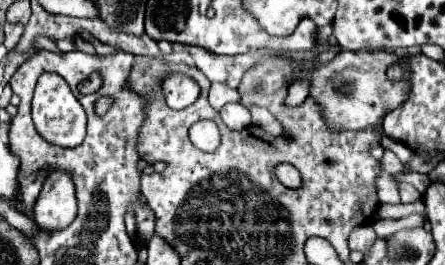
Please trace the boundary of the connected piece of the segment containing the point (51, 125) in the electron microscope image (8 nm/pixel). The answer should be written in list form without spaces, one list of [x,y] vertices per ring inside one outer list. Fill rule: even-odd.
[[[41,74],[37,80],[35,88],[35,98],[33,98],[33,122],[37,132],[49,140],[51,144],[63,146],[63,148],[73,148],[79,146],[85,138],[85,126],[87,126],[87,114],[81,106],[81,102],[73,96],[69,90],[67,82],[57,76],[57,74]]]

